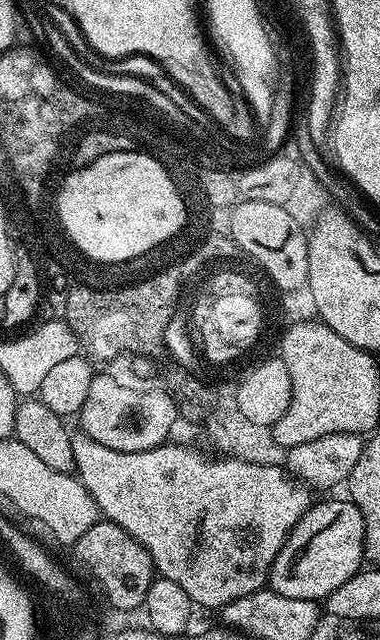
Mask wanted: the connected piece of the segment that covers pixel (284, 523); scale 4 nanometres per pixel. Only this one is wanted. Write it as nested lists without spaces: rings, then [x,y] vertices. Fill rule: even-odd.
[[[81,431],[75,432],[71,436],[70,442],[72,443],[76,476],[82,481],[87,491],[91,493],[95,503],[98,504],[99,514],[105,520],[124,527],[124,531],[128,531],[128,535],[135,537],[146,548],[148,555],[152,555],[155,570],[161,576],[167,577],[177,586],[182,587],[190,596],[193,604],[198,607],[203,605],[206,609],[221,611],[234,600],[243,599],[243,597],[261,590],[270,580],[270,568],[276,559],[276,555],[280,555],[288,535],[294,530],[296,523],[300,523],[302,516],[312,507],[312,500],[310,501],[311,490],[303,482],[291,476],[281,465],[261,465],[260,463],[239,461],[233,455],[205,457],[204,454],[197,453],[196,450],[189,449],[186,445],[174,445],[175,443],[167,443],[155,449],[140,451],[139,453],[116,451],[112,447],[104,447],[104,443],[96,443],[96,439],[92,439]]]

